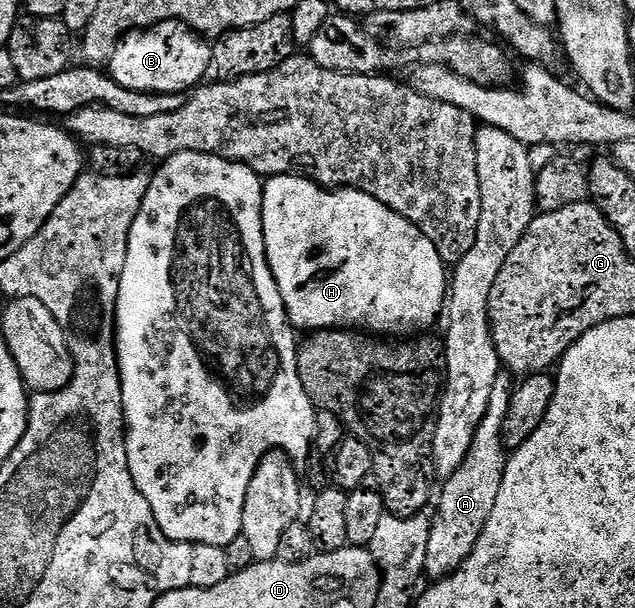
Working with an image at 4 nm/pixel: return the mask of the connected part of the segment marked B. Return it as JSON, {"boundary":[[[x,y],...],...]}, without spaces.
{"boundary":[[[172,19],[124,35],[107,65],[107,74],[119,81],[123,89],[146,91],[152,95],[176,95],[196,88],[204,80],[201,78],[210,74],[212,61],[212,46],[192,27]]]}

